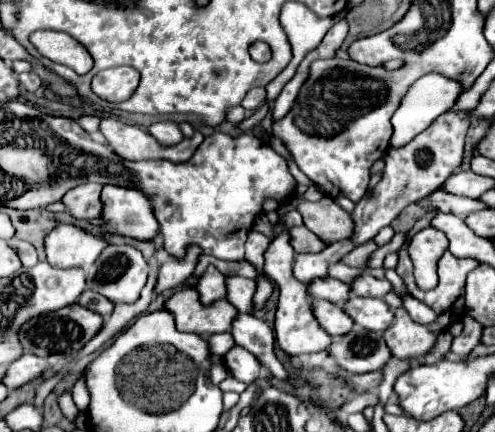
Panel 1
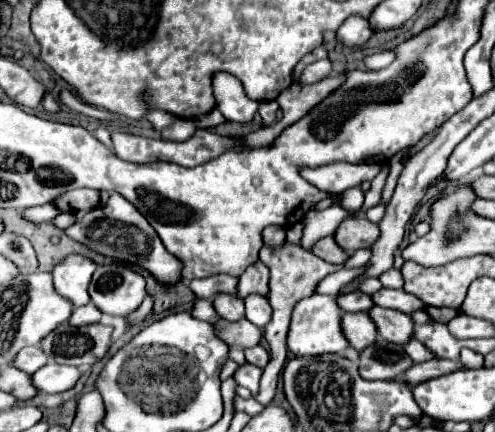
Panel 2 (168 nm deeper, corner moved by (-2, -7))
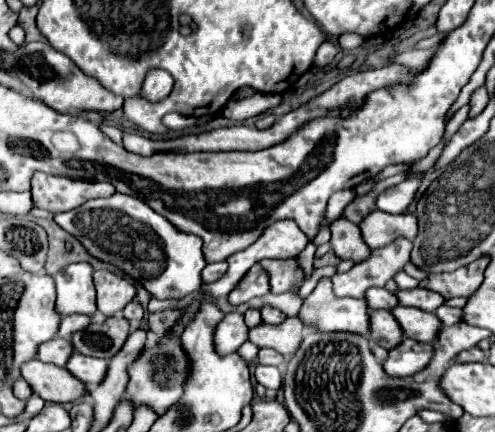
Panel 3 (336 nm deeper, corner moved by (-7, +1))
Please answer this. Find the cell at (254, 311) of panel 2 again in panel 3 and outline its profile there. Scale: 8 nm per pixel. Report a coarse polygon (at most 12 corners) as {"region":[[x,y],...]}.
{"region":[[262,306],[262,320],[280,324],[286,318],[272,306]]}

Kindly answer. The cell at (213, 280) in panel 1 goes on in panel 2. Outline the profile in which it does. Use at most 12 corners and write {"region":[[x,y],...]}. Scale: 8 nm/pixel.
{"region":[[217,294],[215,310],[229,322],[245,318],[243,300]]}

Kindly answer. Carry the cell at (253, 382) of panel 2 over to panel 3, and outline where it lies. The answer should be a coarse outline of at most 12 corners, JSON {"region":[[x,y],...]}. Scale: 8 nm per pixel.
{"region":[[258,364],[254,376],[264,388],[278,390],[282,374],[276,366]]}

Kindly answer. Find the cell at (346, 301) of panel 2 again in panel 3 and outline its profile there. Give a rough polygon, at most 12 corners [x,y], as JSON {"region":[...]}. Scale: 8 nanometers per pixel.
{"region":[[370,288],[364,298],[368,308],[390,310],[398,304],[386,288]]}

